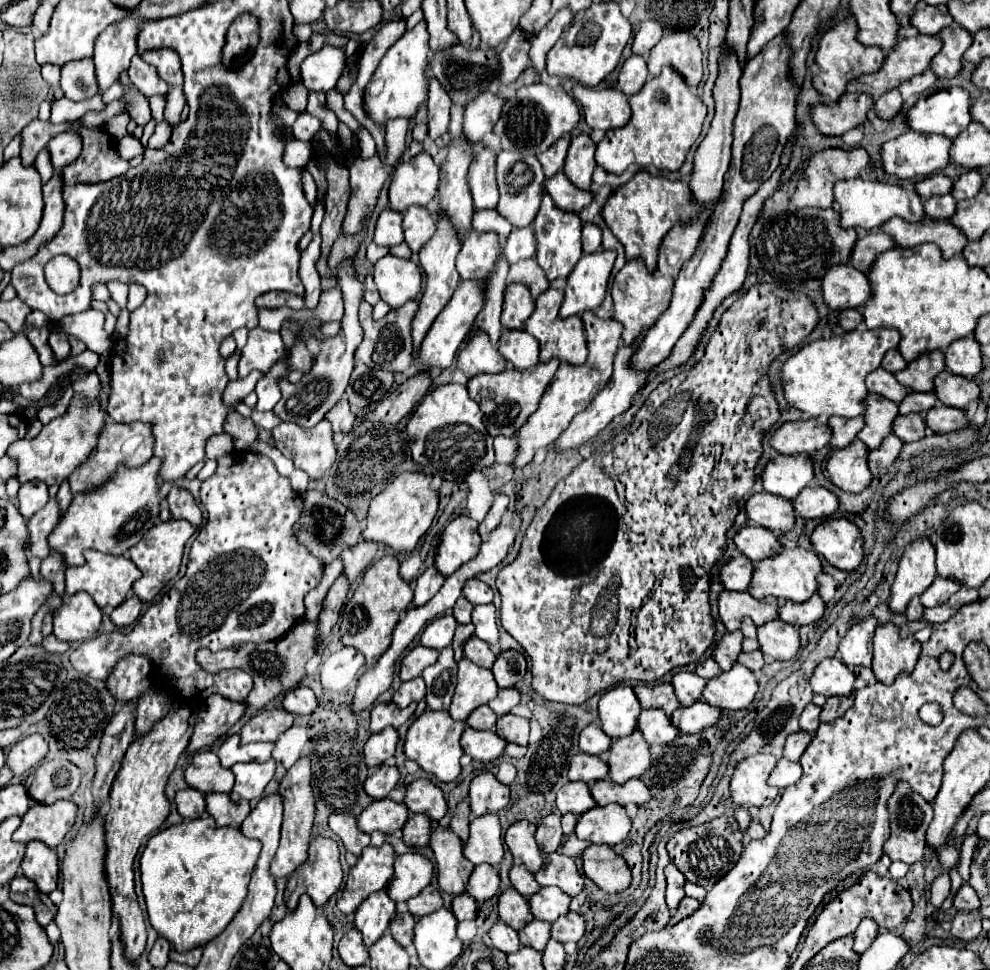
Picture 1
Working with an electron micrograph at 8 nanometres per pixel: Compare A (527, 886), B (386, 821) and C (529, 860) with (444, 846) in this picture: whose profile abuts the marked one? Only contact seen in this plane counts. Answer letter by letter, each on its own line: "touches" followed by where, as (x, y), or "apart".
A: apart
B: apart
C: apart

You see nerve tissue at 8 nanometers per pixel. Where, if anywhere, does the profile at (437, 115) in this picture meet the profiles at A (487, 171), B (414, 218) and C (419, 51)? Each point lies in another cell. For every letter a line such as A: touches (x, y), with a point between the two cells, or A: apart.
A: apart
B: apart
C: touches (427, 87)

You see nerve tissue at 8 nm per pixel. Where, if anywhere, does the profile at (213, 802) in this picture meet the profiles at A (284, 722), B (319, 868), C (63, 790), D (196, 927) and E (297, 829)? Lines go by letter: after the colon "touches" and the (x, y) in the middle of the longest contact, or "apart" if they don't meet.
A: apart
B: apart
C: apart
D: touches (216, 822)
E: apart

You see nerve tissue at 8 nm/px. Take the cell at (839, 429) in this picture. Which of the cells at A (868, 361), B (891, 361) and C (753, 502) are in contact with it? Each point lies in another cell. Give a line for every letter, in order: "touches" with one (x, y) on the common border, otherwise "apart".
A: touches (844, 416)
B: apart
C: apart

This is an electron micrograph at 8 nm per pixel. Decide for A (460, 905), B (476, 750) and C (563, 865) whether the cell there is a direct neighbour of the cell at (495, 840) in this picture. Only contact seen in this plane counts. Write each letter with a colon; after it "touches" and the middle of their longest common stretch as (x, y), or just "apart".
A: apart
B: apart
C: apart

